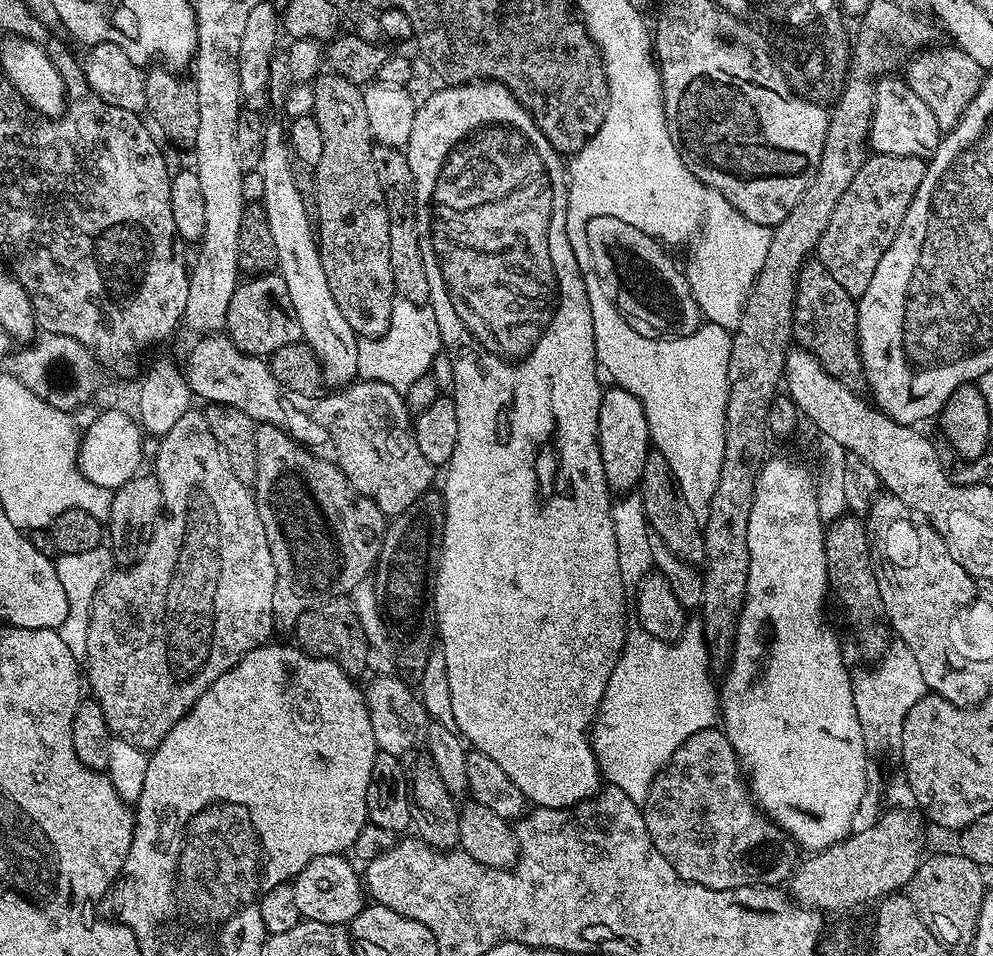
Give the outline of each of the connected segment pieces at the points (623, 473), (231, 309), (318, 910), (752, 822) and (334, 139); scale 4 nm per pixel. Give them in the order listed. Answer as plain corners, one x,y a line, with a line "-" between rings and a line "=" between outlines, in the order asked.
612,386
601,395
600,409
598,410
598,430
600,431
600,453
602,454
602,466
608,479
609,489
616,494
628,494
639,485
643,476
643,466
650,451
650,437
648,435
648,423
646,422
646,410
642,410
642,402
634,398
634,394
627,392
625,388
=
279,274
253,276
237,283
226,310
224,328
238,350
261,358
271,357
272,353
282,350
282,346
297,343
303,334
286,282
=
344,854
319,856
310,861
291,881
294,906
298,906
301,917
323,924
347,925
351,922
366,907
366,889
362,883
361,873
355,866
357,867
=
708,728
698,731
678,746
676,753
669,758
664,768
654,778
653,784
650,785
650,794
643,802
642,811
646,822
646,830
650,834
650,842
654,842
658,854
662,854
662,858
666,858
666,862
670,862
670,866
674,866
677,876
681,876
683,880
689,880
692,884
706,886
710,890
730,890
731,888
750,886
751,884
780,886
792,876
794,869
797,867
798,857
796,858
796,852
798,853
798,845
796,841
760,811
756,801
752,799
749,785
741,773
738,758
730,746
728,737
724,735
721,729
=
335,74
321,75
315,81
313,87
313,106
311,115
316,117
318,127
322,129
322,158
314,165
316,173
316,207
314,209
314,220
318,225
318,243
322,267
326,272
326,279
330,284
330,291
334,296
334,301
338,304
338,309
342,310
342,315
349,322
350,326
360,338
375,338
384,335
384,331
390,326
390,314
398,299
396,287
394,286
394,270
390,266
390,222
388,221
388,211
386,202
382,194
382,186
378,182
378,170
374,162
372,153
374,141
370,130
370,121
366,119
366,102
364,94
359,84
352,84
346,78

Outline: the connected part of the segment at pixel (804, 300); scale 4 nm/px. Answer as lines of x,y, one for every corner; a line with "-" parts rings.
816,260
807,261
797,276
792,337
799,347
813,352
836,381
853,390
863,387
864,368
857,342
857,301

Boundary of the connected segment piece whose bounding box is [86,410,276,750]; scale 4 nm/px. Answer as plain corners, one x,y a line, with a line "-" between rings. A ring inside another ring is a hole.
190,410
182,414
182,418
178,418
178,422
170,426
166,435
159,437
158,444
160,449
156,452
154,474
162,486
163,513
140,559
123,570
113,571
111,576
104,579
102,586
98,586
98,594
94,594
86,638
86,684
87,687
88,684
92,687
91,699
98,701
102,706
102,714
106,714
108,729
115,737
145,750
157,748
162,738
170,734
174,725
191,710
198,698
202,698
204,691
214,681
222,678
226,670
230,670
246,654
250,654
250,650
269,643
273,639
272,632
274,633
272,611
276,571
274,558
270,554
270,542
262,526
262,518
258,514
253,489
247,484
238,482
238,474
234,474
230,458
226,458
226,450
222,450
218,438
214,438
214,430
210,430
210,422
203,411

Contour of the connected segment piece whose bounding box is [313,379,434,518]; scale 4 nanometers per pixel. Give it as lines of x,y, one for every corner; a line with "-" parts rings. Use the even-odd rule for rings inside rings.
357,379
338,390
338,448
318,448
313,453
318,458
338,466
342,474
363,496
370,498
391,518
402,514
406,506
410,506
433,487
432,472
434,466
426,462
422,450
418,450
418,442
414,431
413,417
409,416
404,405
404,397
394,386
386,386
386,382

